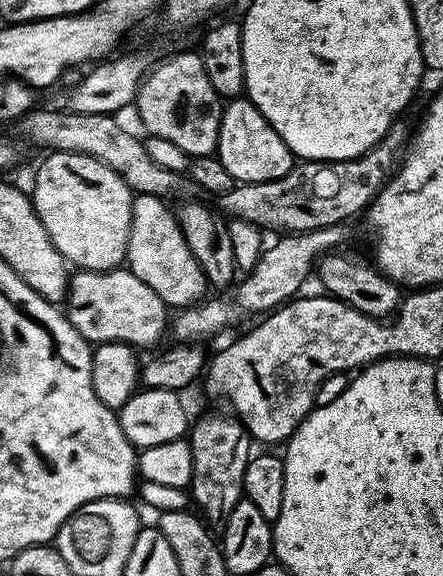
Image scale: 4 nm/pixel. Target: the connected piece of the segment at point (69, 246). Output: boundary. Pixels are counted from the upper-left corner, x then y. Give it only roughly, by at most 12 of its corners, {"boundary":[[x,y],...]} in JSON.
{"boundary":[[53,151],[35,175],[45,233],[72,268],[127,258],[133,198],[109,165]]}

